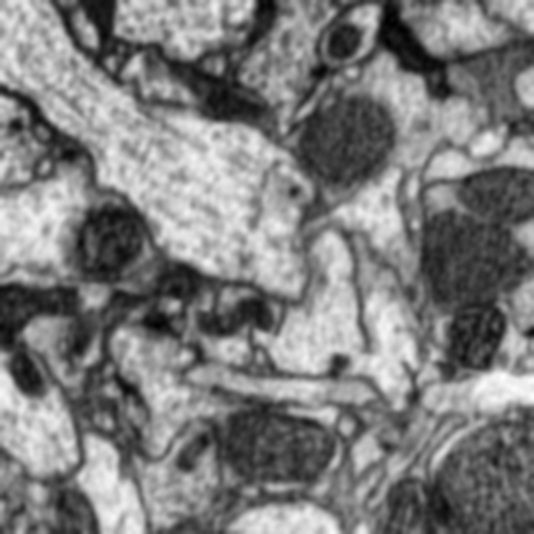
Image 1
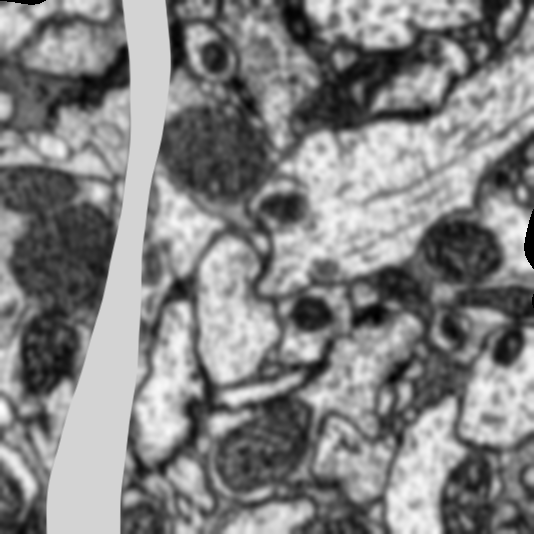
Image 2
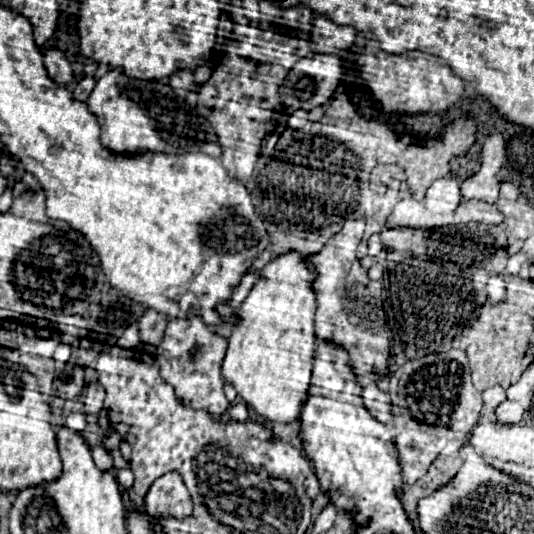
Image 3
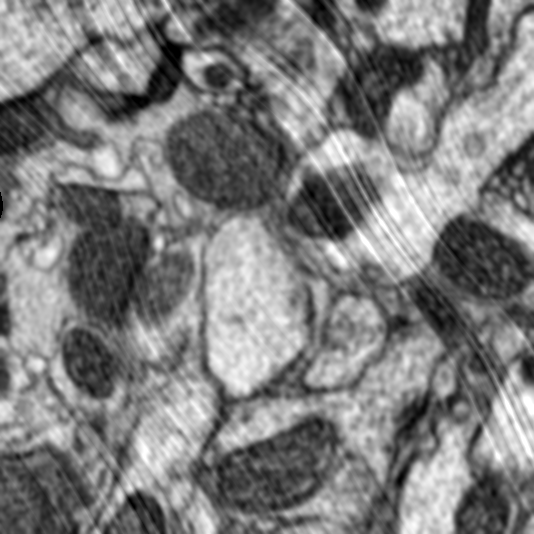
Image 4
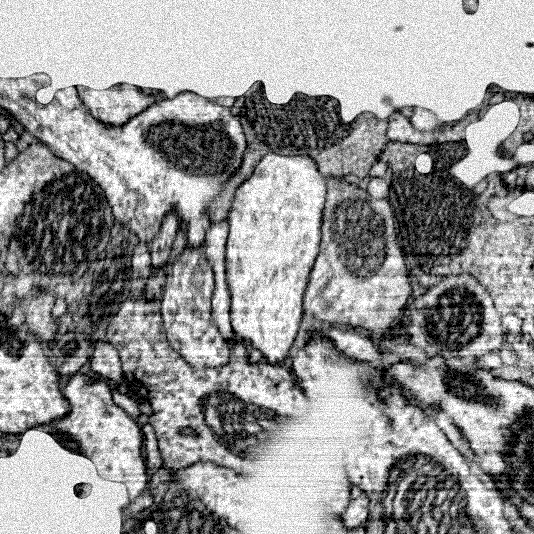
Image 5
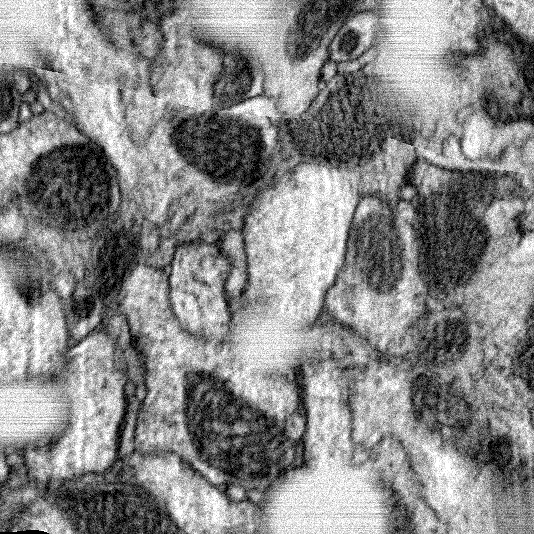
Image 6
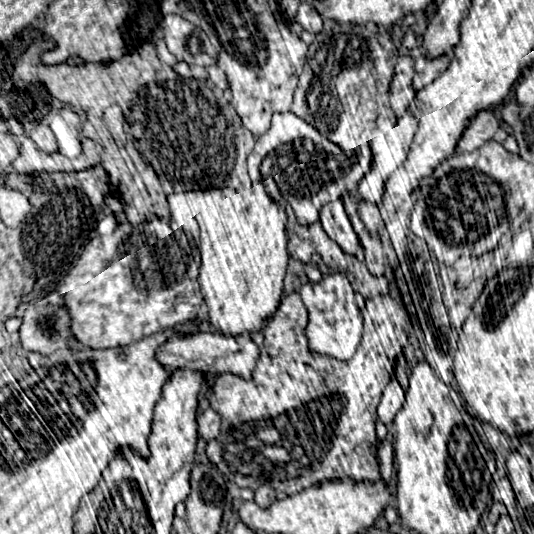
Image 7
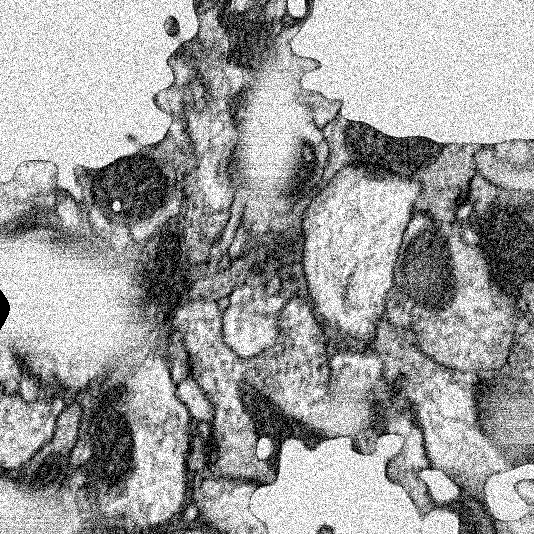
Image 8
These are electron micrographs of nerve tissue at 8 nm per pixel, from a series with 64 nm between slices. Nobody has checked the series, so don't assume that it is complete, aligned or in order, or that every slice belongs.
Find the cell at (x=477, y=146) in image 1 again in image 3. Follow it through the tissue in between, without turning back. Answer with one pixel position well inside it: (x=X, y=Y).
(x=442, y=196)

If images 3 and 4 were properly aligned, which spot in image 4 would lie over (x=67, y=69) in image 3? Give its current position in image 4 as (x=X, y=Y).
(x=474, y=62)

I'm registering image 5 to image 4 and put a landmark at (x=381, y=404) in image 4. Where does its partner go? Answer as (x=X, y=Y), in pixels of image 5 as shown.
(x=165, y=379)

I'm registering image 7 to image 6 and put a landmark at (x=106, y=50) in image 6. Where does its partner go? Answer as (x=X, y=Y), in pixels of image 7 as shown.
(x=440, y=83)

